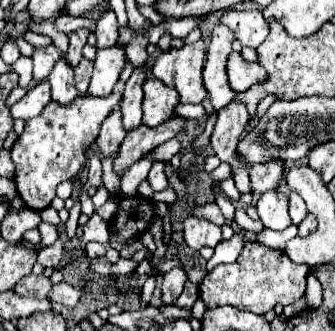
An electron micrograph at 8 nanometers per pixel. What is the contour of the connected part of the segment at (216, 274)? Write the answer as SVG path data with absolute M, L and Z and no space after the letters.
M245 242L239 258L233 264L219 264L203 278L199 286L199 298L207 308L233 306L237 310L267 314L275 304L291 304L305 294L305 278L309 268L305 264L293 264L283 250L273 250L259 242Z

